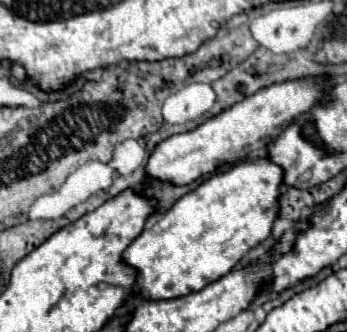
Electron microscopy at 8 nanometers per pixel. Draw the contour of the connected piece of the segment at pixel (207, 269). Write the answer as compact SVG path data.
M269 157L245 159L225 173L215 173L203 181L195 191L183 195L165 215L149 229L145 229L123 253L123 261L137 269L137 289L147 299L173 299L193 291L201 291L209 283L227 275L249 251L271 237L275 219L279 217L279 195L283 185L283 169Z

